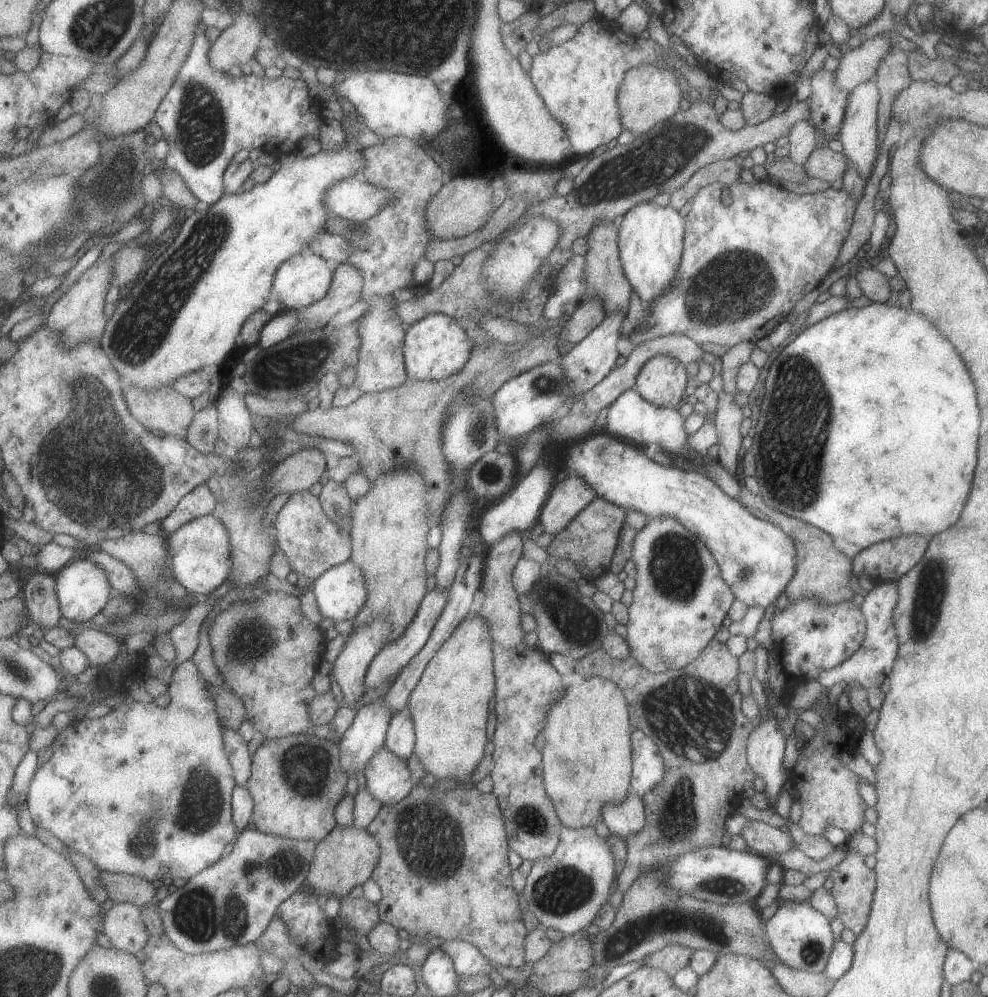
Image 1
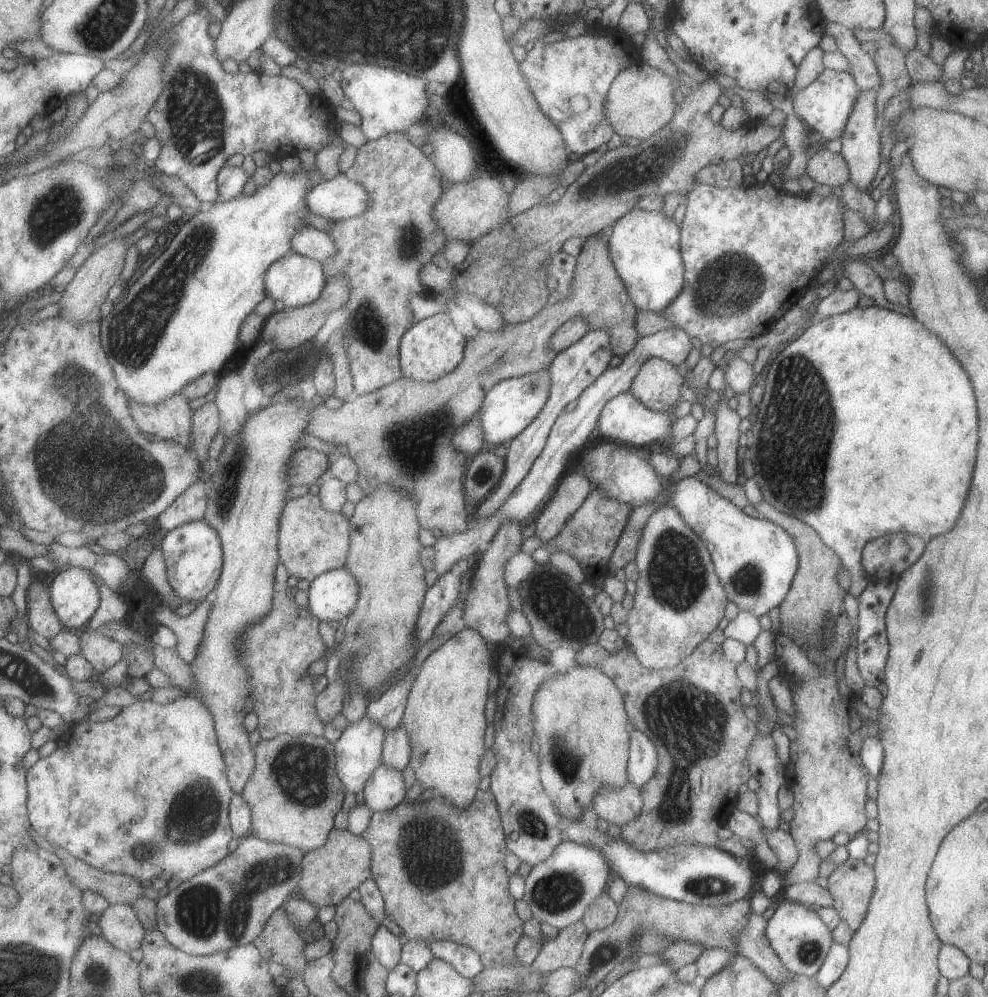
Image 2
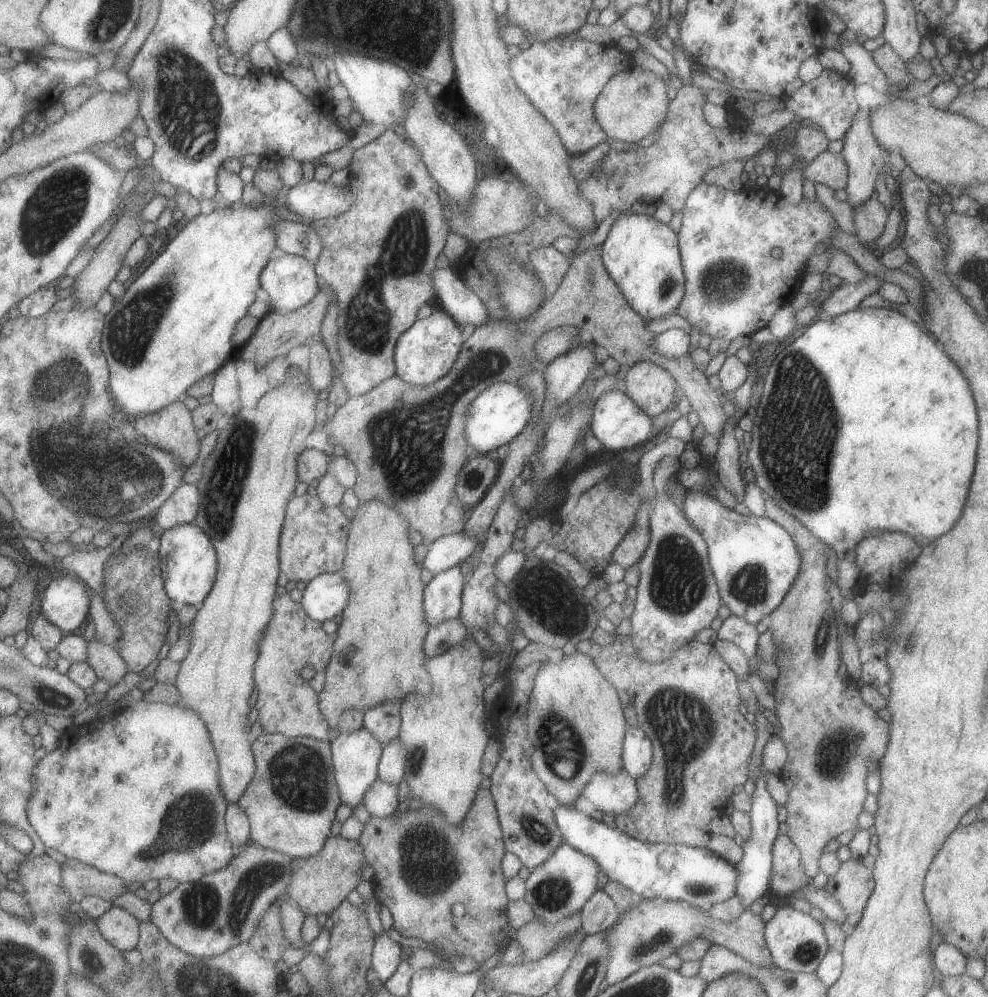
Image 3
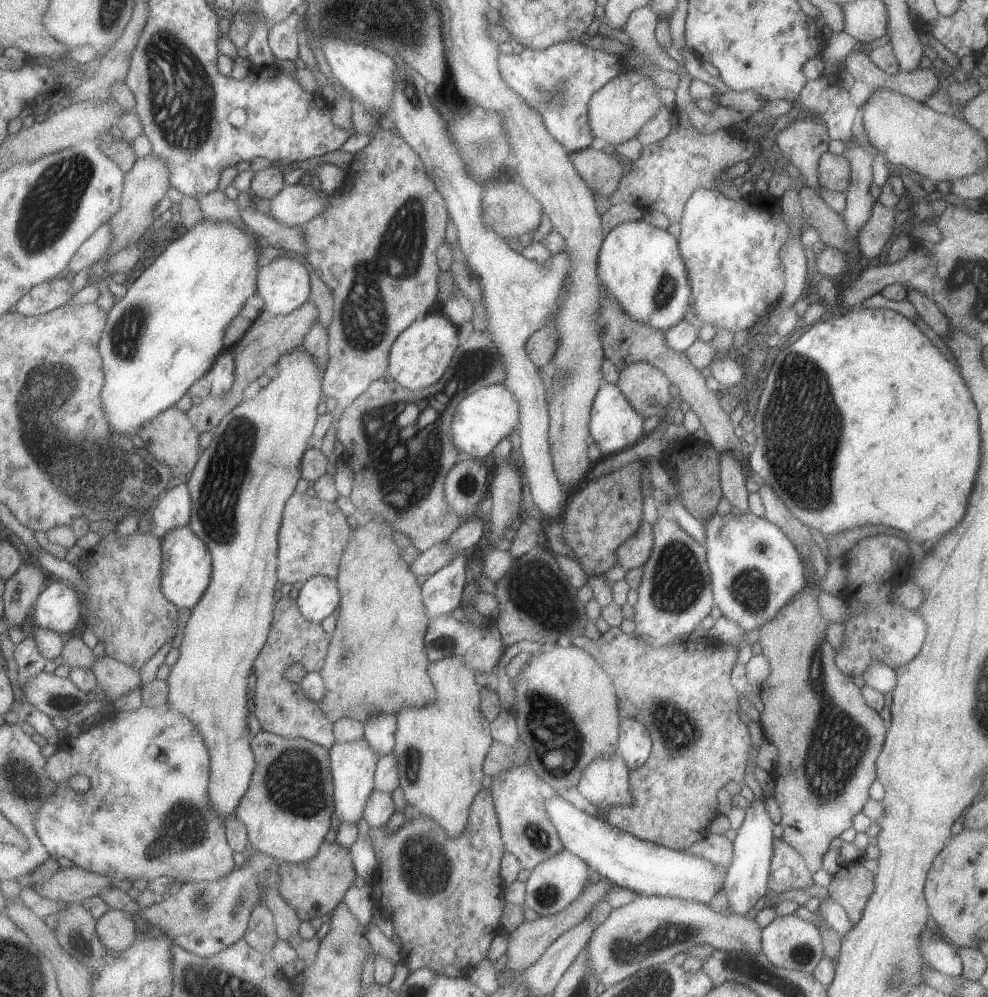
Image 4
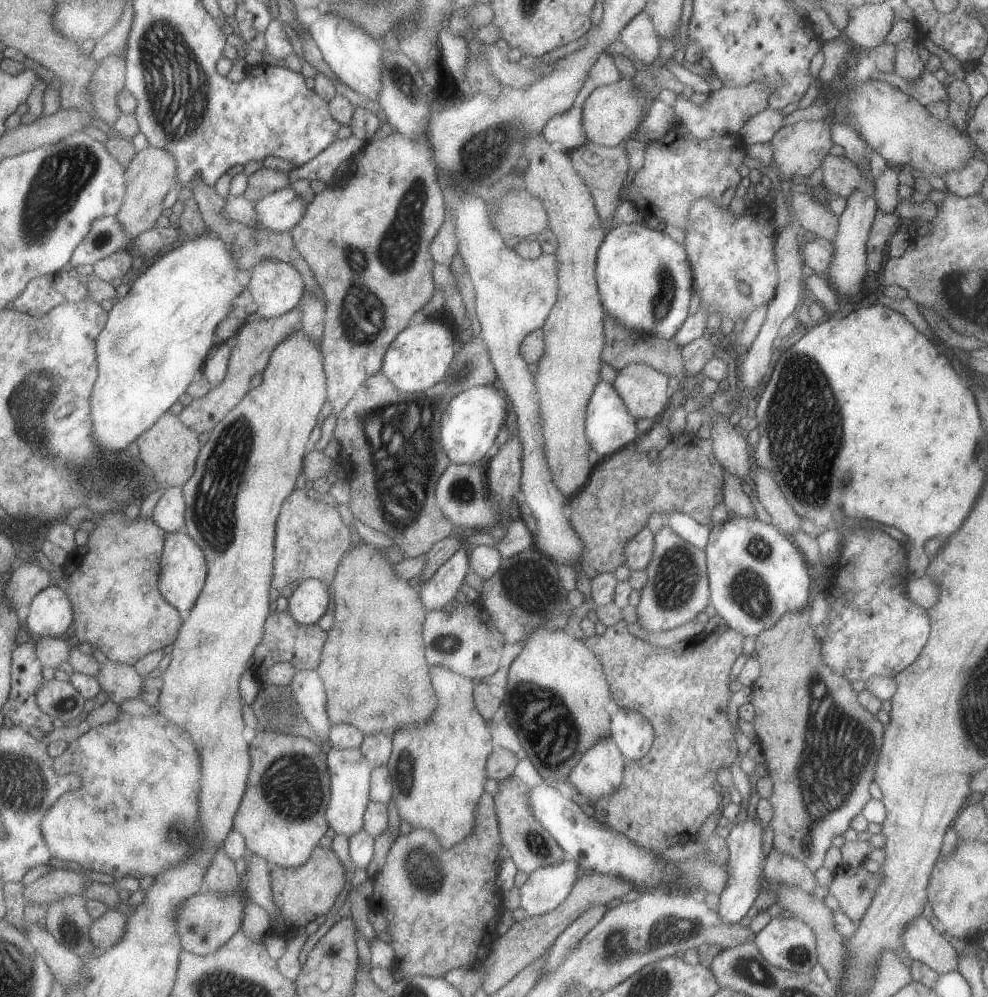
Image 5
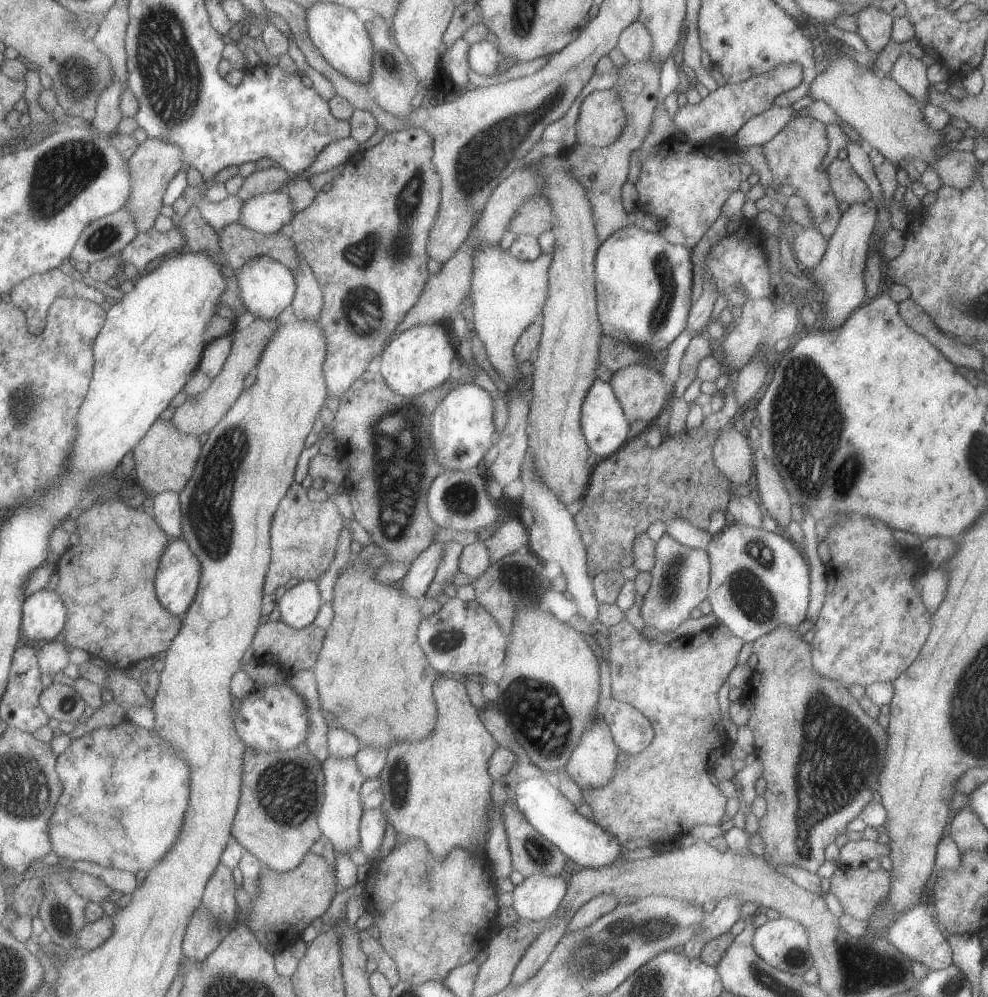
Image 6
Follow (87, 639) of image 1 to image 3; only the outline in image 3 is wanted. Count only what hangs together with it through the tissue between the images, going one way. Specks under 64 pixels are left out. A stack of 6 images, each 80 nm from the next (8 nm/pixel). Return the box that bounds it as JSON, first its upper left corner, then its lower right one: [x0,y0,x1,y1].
[87,638,130,685]

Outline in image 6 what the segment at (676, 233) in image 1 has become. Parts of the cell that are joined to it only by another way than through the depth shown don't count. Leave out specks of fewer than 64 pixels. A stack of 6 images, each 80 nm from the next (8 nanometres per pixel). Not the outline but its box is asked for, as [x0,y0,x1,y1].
[594,223,693,353]

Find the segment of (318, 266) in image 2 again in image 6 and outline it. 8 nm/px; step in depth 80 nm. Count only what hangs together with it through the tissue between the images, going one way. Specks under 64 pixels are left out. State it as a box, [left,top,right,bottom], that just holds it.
[238,256,298,320]

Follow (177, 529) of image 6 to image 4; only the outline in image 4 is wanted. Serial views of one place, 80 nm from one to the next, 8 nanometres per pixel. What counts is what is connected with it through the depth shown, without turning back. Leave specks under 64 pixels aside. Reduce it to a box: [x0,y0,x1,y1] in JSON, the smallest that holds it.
[151,484,193,533]

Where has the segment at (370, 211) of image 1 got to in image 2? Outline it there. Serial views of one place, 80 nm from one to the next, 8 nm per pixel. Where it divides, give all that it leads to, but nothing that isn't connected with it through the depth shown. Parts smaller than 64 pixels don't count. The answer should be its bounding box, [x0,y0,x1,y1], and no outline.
[308,172,372,221]

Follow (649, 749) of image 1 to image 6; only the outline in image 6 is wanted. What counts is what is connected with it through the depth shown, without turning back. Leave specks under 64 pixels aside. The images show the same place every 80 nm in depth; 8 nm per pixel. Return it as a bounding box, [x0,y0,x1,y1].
[602,701,654,755]

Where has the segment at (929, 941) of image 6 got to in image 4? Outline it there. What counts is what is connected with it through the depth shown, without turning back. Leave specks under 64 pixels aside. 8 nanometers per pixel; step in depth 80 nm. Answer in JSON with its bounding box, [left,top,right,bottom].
[919,931,962,977]

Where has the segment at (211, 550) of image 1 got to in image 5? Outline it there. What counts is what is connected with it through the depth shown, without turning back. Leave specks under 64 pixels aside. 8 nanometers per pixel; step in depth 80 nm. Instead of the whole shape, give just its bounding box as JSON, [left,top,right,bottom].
[160,532,208,612]

